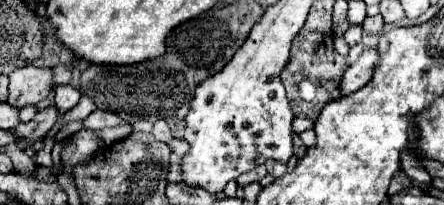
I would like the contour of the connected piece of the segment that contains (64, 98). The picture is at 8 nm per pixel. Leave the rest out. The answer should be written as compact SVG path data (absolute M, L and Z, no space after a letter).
M60 84L54 88L54 96L56 96L56 106L62 112L70 110L72 106L76 106L76 102L80 100L80 92L68 84Z

